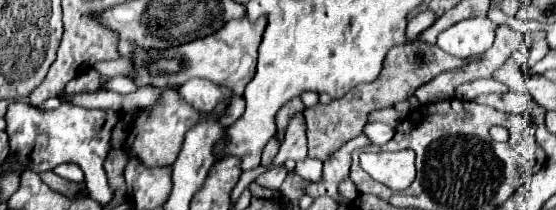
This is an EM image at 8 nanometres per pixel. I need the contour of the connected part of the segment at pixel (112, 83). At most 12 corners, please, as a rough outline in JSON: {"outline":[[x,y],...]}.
{"outline":[[126,76],[108,78],[102,88],[128,94],[136,90]]}

